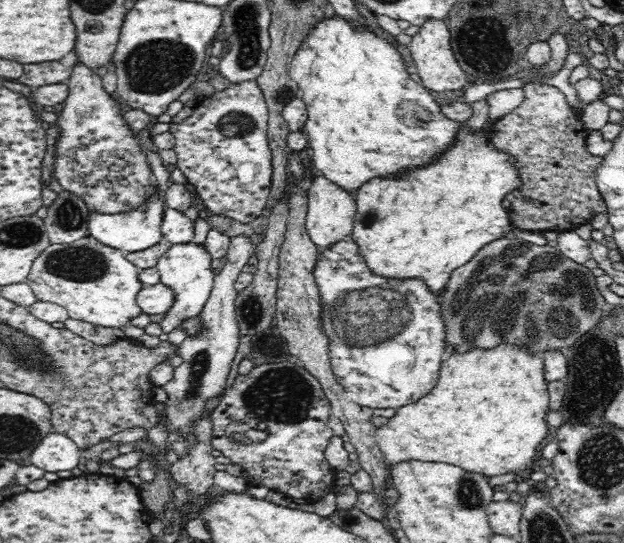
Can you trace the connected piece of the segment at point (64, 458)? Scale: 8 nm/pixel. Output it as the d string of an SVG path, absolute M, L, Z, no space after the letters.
M52 431L34 448L29 460L32 465L48 473L70 471L80 466L80 450L75 441L62 433Z

